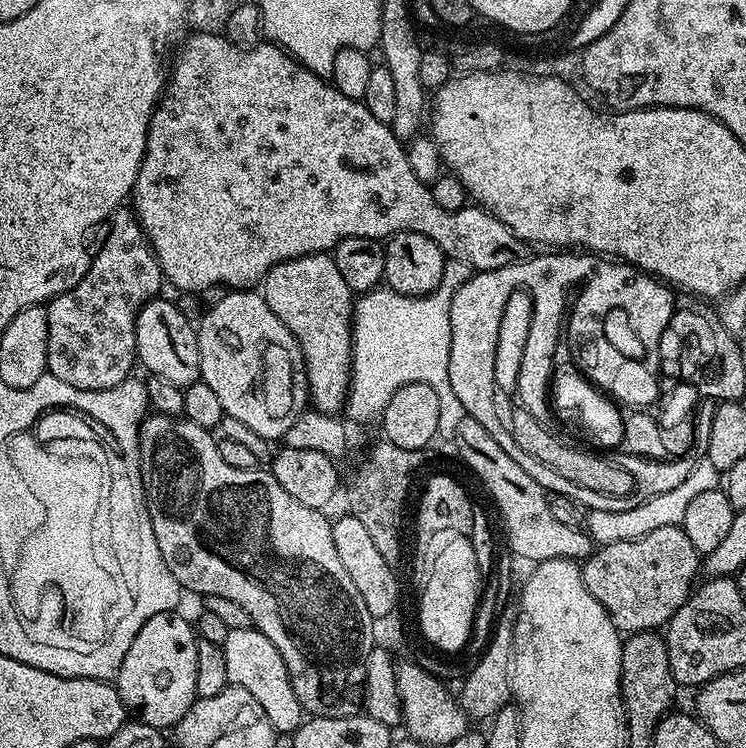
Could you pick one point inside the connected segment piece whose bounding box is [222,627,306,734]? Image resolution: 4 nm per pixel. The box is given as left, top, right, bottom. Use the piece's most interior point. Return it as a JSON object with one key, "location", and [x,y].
{"location":[253,664]}

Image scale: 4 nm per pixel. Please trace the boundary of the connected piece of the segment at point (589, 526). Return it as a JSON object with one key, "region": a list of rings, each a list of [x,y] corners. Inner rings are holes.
{"region":[[[707,458],[701,459],[686,474],[682,482],[672,484],[663,490],[657,491],[655,496],[641,499],[630,510],[587,510],[583,527],[588,536],[597,545],[613,544],[614,542],[630,542],[634,538],[642,538],[650,534],[650,530],[658,530],[662,526],[680,525],[682,518],[686,518],[686,509],[690,502],[698,498],[698,494],[706,494],[706,490],[720,488],[722,484],[722,473],[710,463]]]}

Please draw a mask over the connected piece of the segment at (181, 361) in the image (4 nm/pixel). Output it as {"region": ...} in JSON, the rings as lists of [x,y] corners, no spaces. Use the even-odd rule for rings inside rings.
{"region":[[[157,298],[148,301],[136,319],[136,359],[148,376],[167,378],[179,388],[189,388],[200,379],[198,338],[193,321],[188,320],[171,300]]]}

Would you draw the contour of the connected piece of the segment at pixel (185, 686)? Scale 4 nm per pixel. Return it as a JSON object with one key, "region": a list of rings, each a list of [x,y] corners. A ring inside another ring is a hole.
{"region":[[[179,611],[154,614],[134,634],[134,642],[130,642],[130,650],[126,650],[114,681],[125,709],[135,719],[146,722],[146,726],[161,730],[175,729],[182,714],[198,699],[198,633],[193,621],[180,615]]]}

